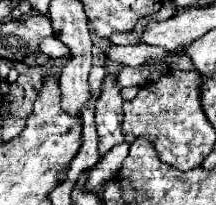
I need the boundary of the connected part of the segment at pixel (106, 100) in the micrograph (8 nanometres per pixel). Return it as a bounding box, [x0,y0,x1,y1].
[95,62,123,156]

